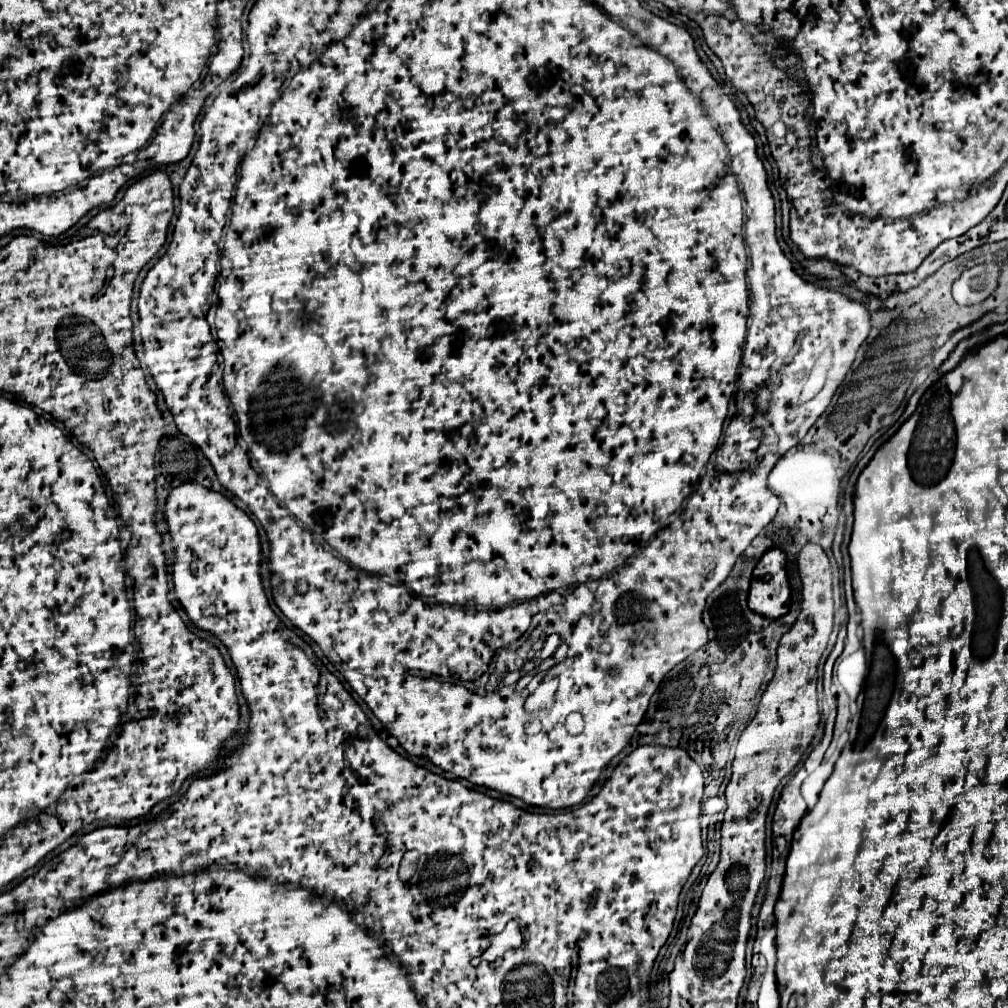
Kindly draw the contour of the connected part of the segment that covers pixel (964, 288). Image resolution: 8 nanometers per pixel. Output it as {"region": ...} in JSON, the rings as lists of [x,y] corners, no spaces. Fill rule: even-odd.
{"region":[[[994,262],[980,264],[980,266],[966,270],[952,286],[954,300],[962,306],[982,302],[996,288],[998,270],[1000,270],[1000,266],[996,266]]]}

